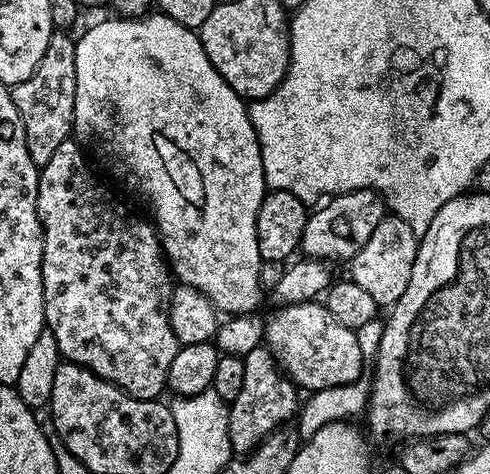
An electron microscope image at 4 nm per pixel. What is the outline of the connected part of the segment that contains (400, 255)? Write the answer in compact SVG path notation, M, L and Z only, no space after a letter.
M385 215L384 220L374 226L374 234L370 234L366 246L350 261L350 278L372 295L377 306L396 304L398 298L406 294L406 286L410 286L410 270L414 270L417 247L418 238L407 222L401 216Z

